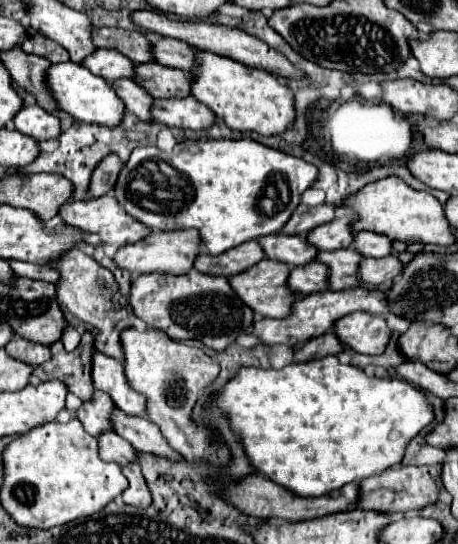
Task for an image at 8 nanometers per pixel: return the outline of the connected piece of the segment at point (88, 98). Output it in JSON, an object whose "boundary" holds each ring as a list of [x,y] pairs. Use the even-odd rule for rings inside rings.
{"boundary":[[[60,63],[50,65],[48,69],[48,89],[52,93],[52,99],[56,101],[56,107],[68,115],[72,115],[80,123],[98,123],[98,125],[118,125],[122,115],[126,113],[124,103],[116,97],[110,83],[106,83],[102,77],[92,75],[84,65],[78,63]]]}

